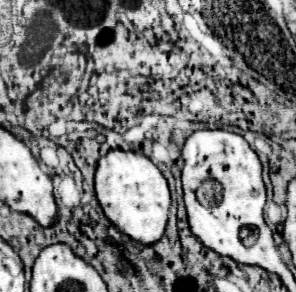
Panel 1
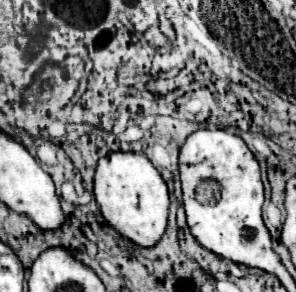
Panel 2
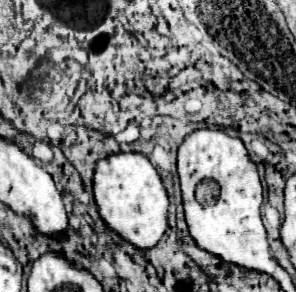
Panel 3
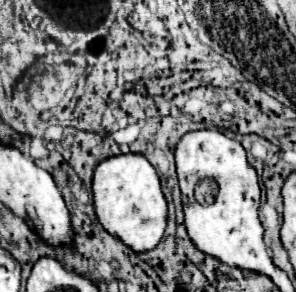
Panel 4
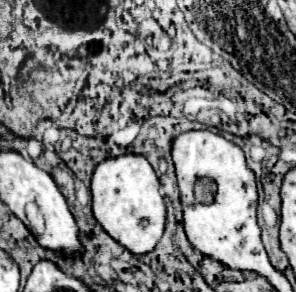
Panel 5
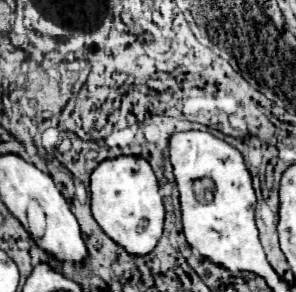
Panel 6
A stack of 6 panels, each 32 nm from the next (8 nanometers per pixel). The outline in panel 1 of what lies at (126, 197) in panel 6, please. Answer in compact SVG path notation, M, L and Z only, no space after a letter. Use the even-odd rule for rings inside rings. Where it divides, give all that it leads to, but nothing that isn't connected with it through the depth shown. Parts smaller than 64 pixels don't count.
M110 150L98 160L96 198L104 216L126 236L140 244L154 244L162 238L170 210L170 190L162 172L140 152Z

